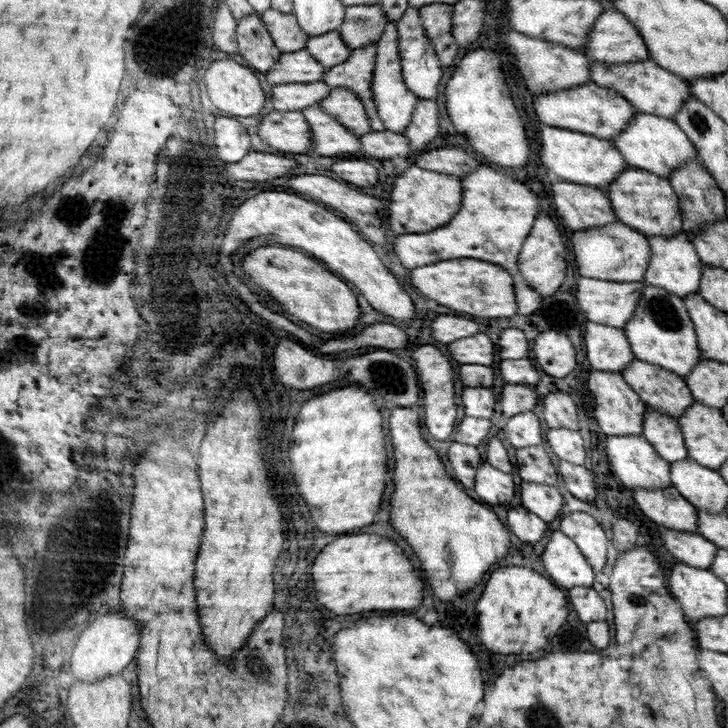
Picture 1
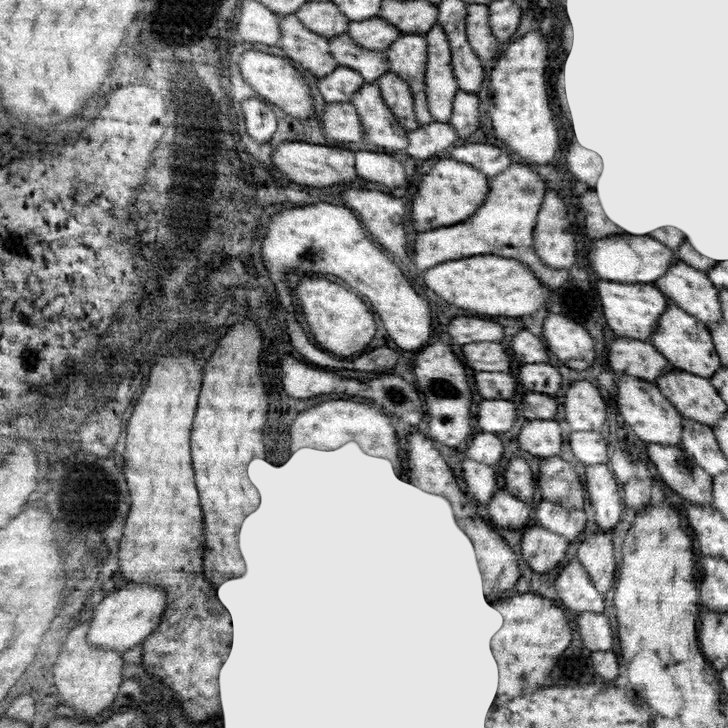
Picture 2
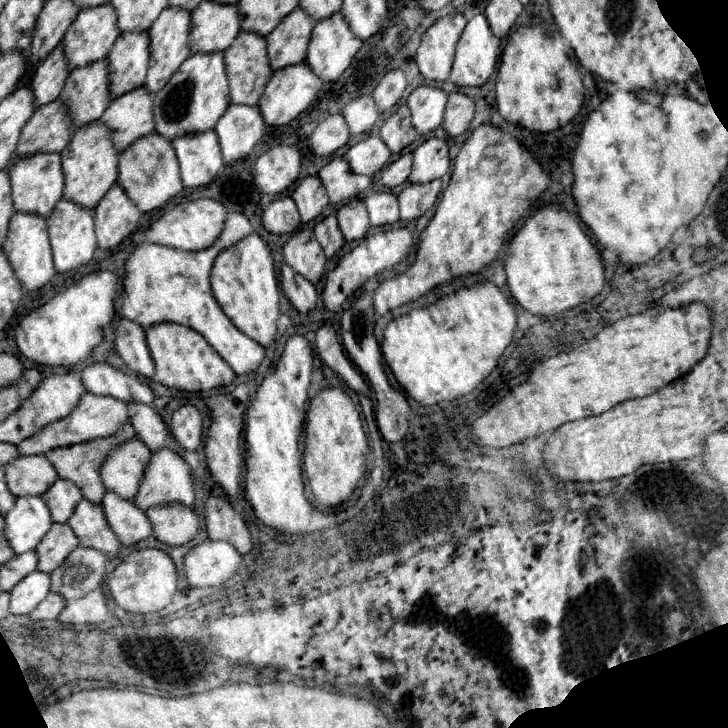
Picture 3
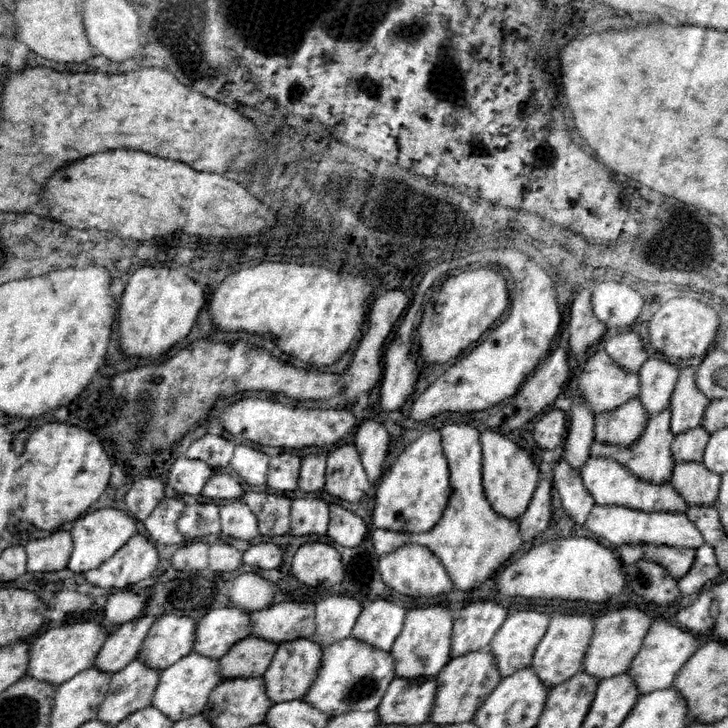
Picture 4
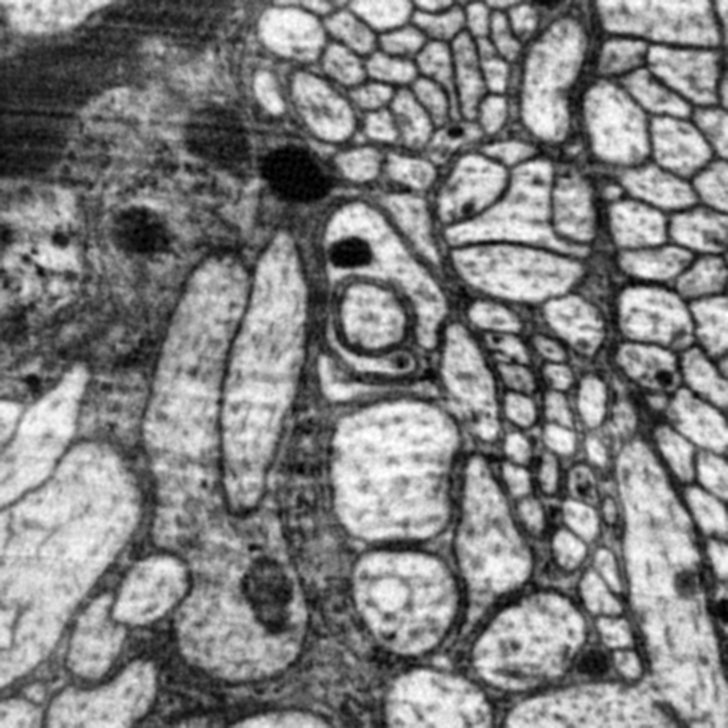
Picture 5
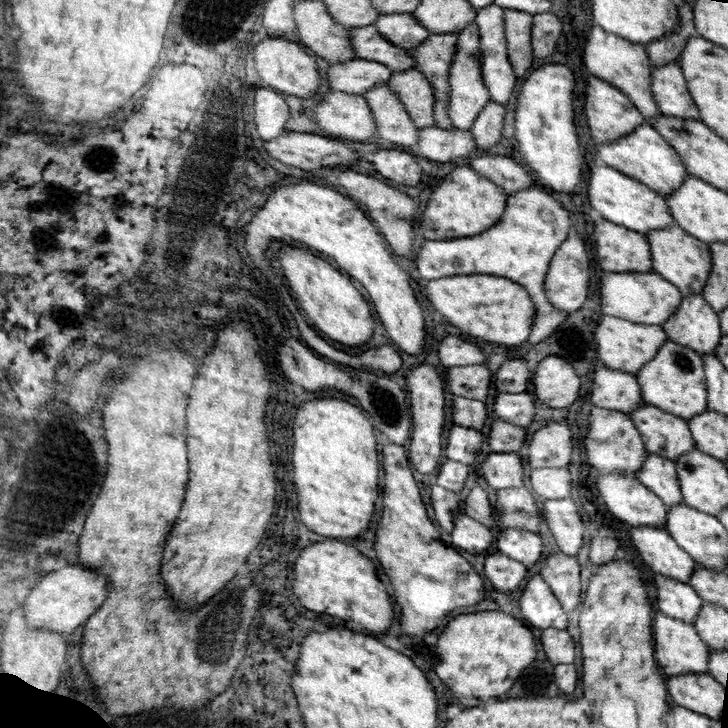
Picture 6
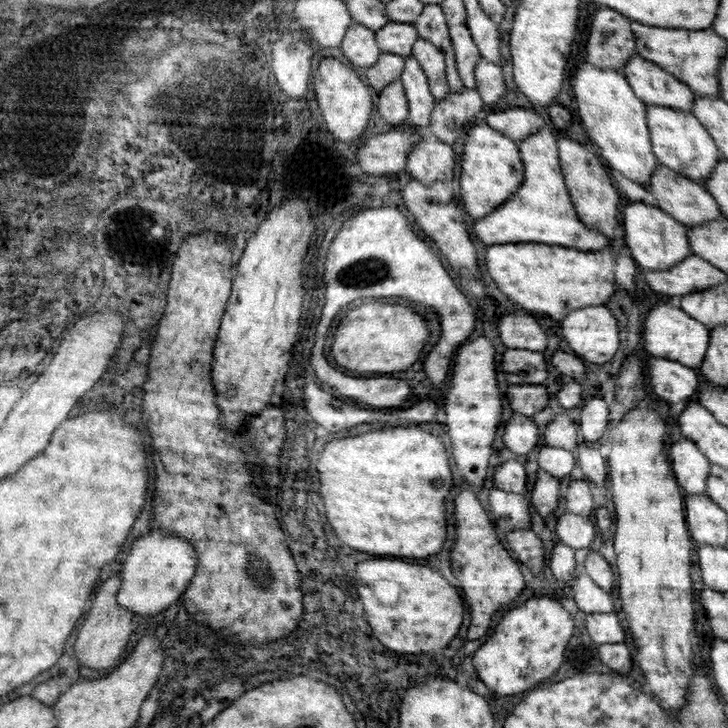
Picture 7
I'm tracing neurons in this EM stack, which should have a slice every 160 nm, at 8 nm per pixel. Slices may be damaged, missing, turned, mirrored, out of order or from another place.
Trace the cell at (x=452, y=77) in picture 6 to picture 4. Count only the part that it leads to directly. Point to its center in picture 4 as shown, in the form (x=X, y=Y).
(x=608, y=483)

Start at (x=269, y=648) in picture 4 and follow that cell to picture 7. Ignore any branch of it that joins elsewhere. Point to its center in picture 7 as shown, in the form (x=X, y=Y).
(x=723, y=487)

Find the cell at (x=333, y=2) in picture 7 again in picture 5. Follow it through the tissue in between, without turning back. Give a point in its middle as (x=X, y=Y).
(x=292, y=33)

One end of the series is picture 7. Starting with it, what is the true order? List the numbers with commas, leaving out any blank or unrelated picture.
7, 5, 2, 6, 1, 3, 4

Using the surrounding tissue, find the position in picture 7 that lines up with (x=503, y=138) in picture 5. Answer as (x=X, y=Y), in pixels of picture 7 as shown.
(x=492, y=109)

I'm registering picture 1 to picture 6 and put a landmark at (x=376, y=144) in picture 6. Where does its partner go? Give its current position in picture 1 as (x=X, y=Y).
(x=341, y=153)

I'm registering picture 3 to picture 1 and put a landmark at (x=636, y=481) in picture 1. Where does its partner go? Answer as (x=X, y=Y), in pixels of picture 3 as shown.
(x=356, y=24)

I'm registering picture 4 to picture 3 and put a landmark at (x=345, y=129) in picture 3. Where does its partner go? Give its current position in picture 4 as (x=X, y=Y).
(x=244, y=561)

